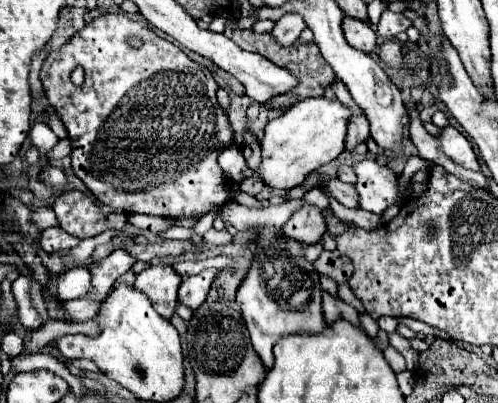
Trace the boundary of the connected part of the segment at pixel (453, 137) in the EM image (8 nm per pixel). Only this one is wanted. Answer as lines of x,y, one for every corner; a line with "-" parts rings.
453,126
441,128
437,142
439,142
441,152
445,152
453,162
457,162
469,170
479,170
479,164
477,164
477,158
473,154
469,140
457,128
453,128

